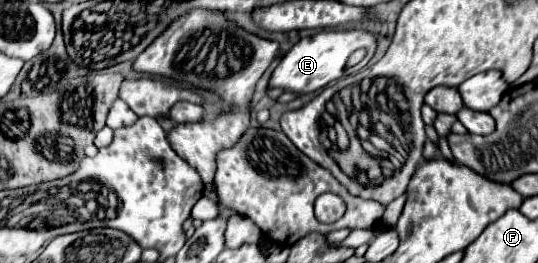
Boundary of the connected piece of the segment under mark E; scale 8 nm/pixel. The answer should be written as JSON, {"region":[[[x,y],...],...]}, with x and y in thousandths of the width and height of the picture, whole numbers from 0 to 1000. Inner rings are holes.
{"region":[[[651,110],[651,118],[599,118],[587,125],[580,141],[565,141],[558,148],[513,247],[513,262],[506,270],[502,300],[498,300],[498,331],[517,331],[528,346],[543,346],[550,361],[565,361],[565,354],[580,354],[591,346],[599,331],[606,331],[610,316],[643,293],[643,285],[658,285],[665,278],[673,255],[680,255],[680,240],[691,224],[699,194],[699,148],[695,133],[673,118],[673,110]],[[677,186],[680,209],[669,240],[662,247],[647,247],[647,224],[658,194]]]}

